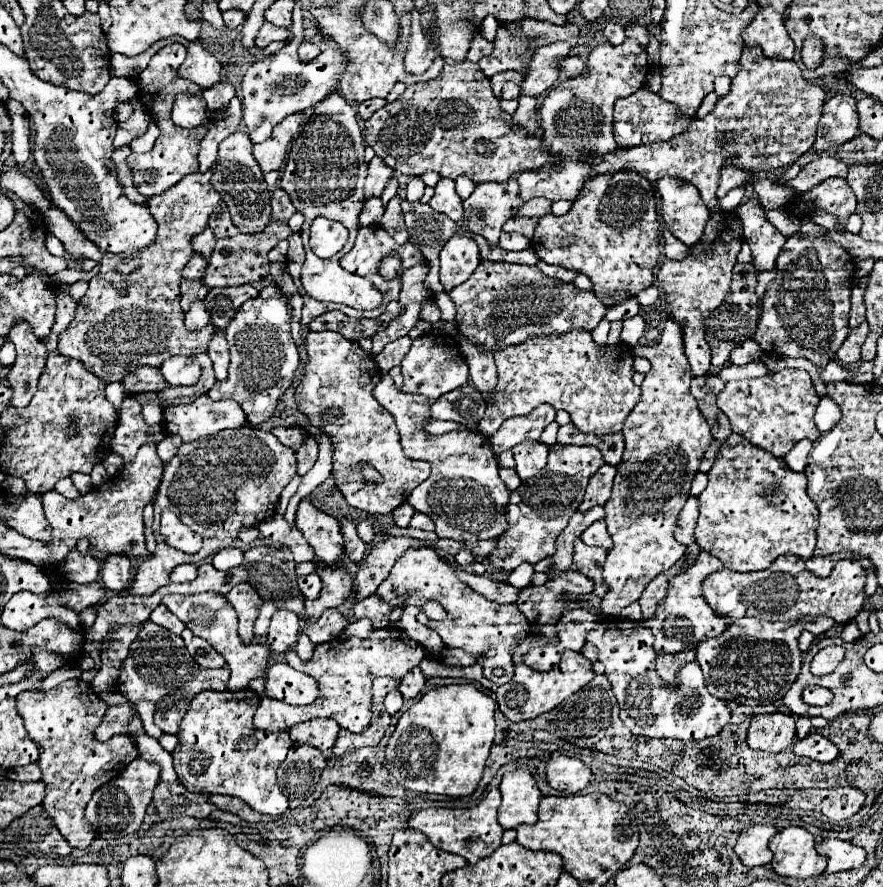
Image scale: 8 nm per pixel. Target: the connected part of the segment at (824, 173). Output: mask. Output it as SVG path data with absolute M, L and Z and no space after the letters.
M824 155L824 157L814 159L806 167L802 167L802 171L792 181L788 181L786 185L790 185L794 191L808 191L824 179L830 179L830 177L842 177L844 179L846 175L848 175L848 165L844 161L834 159L830 155Z

